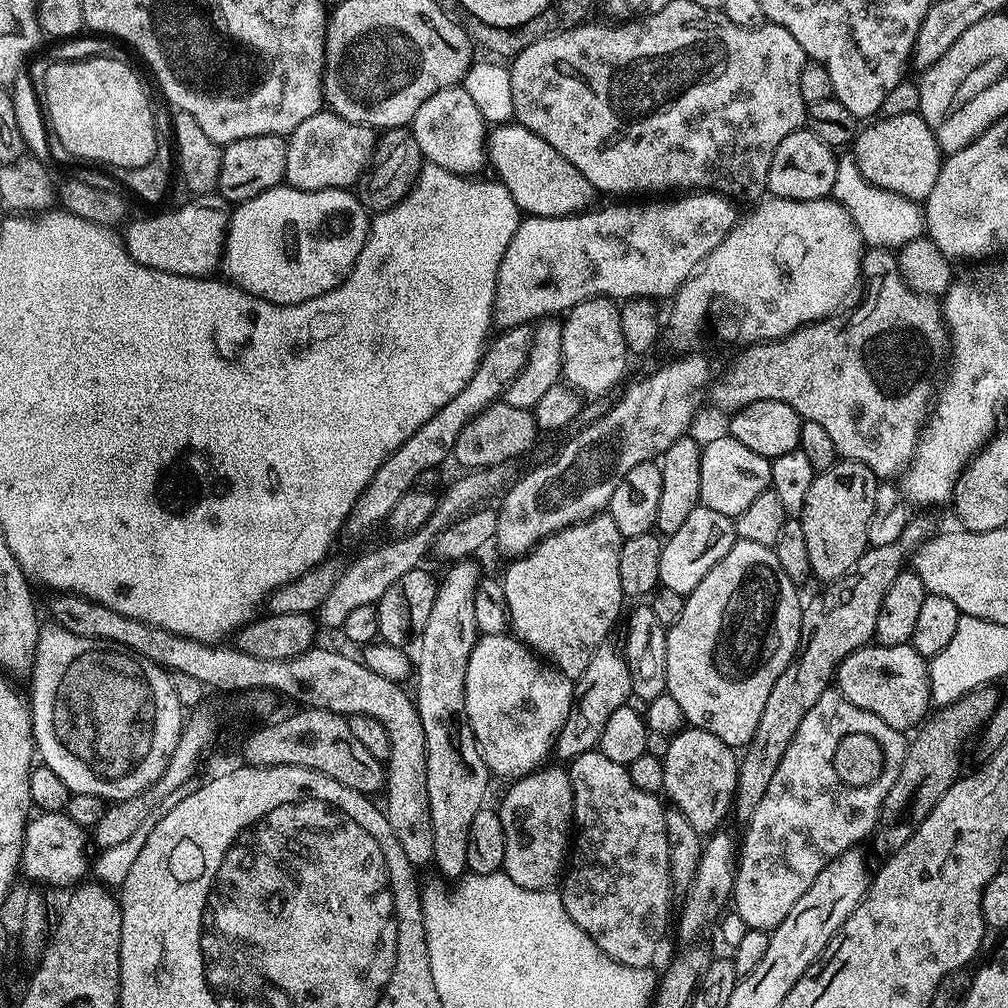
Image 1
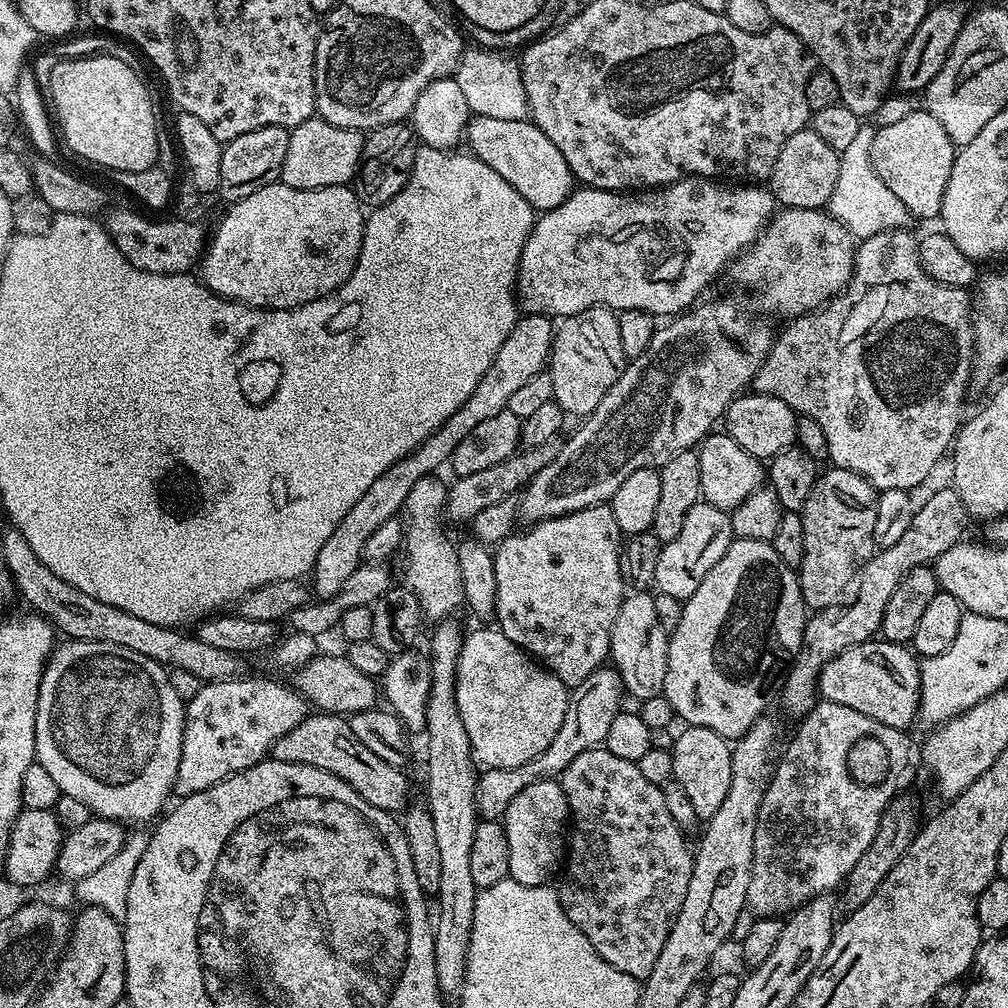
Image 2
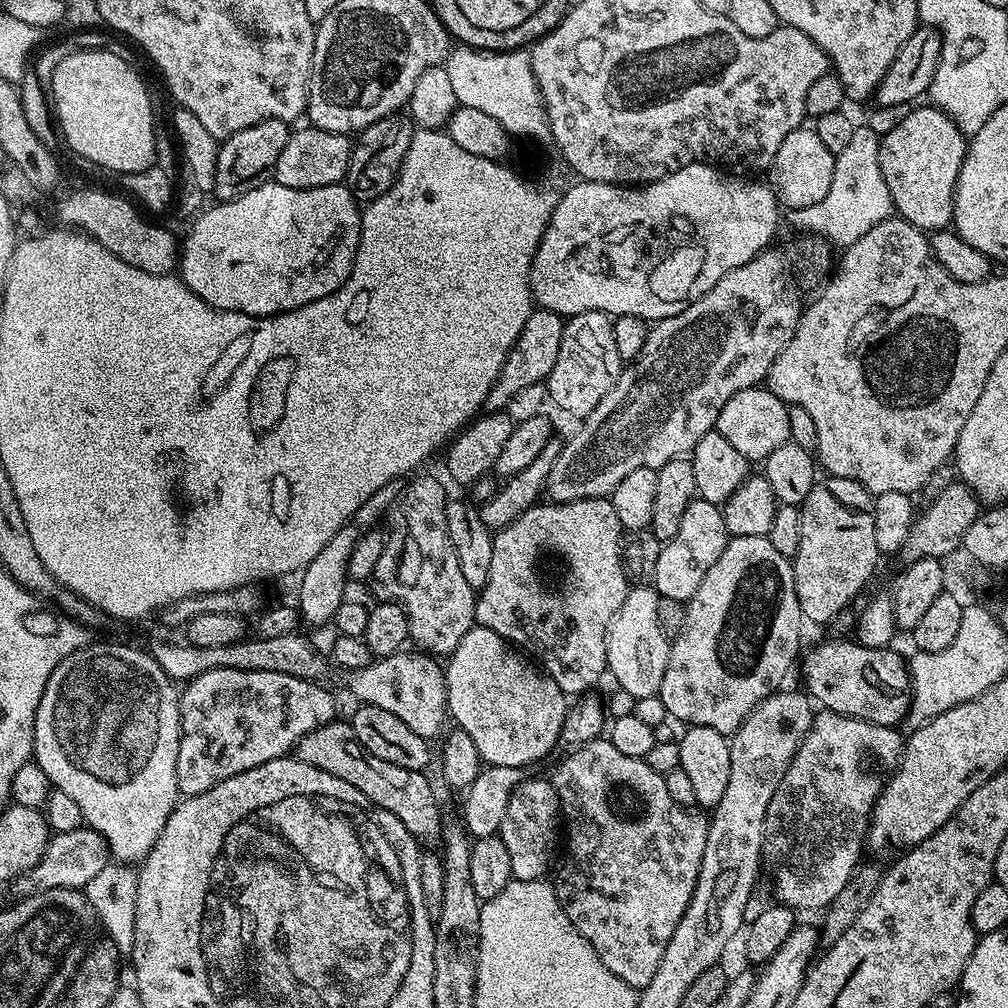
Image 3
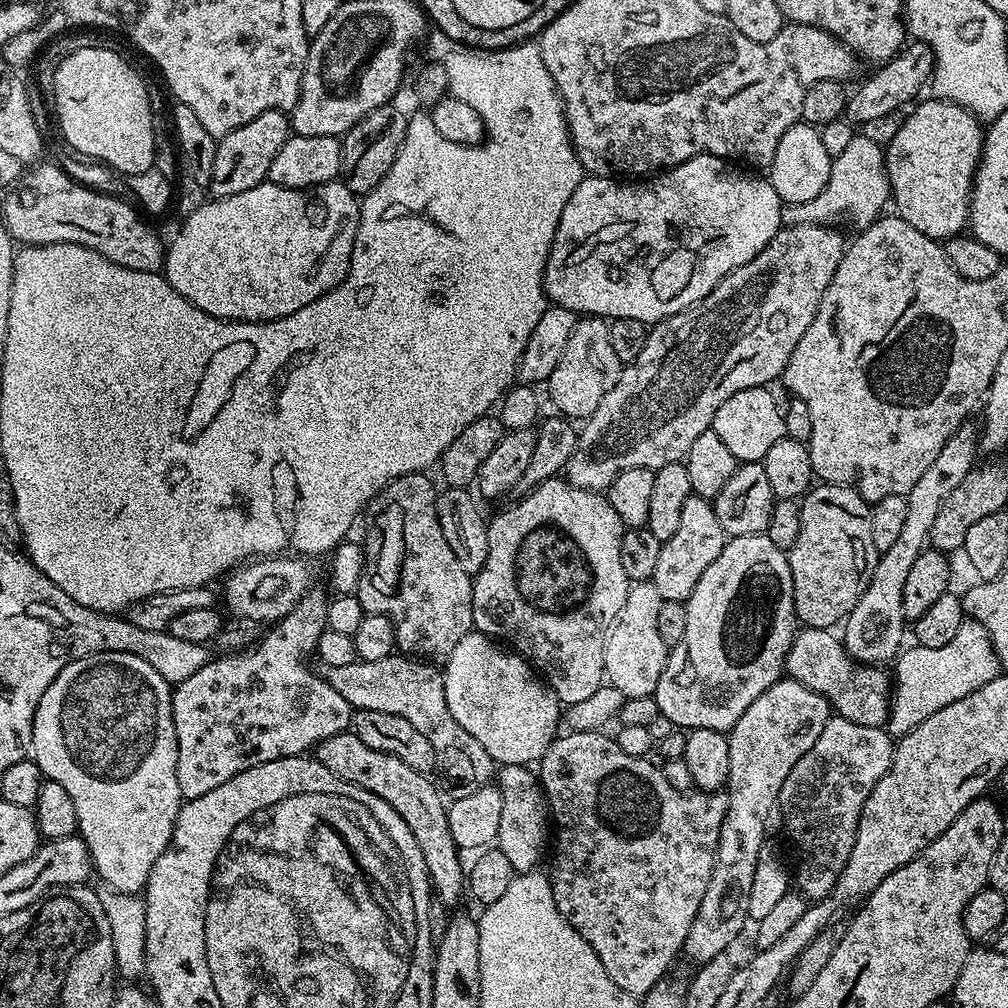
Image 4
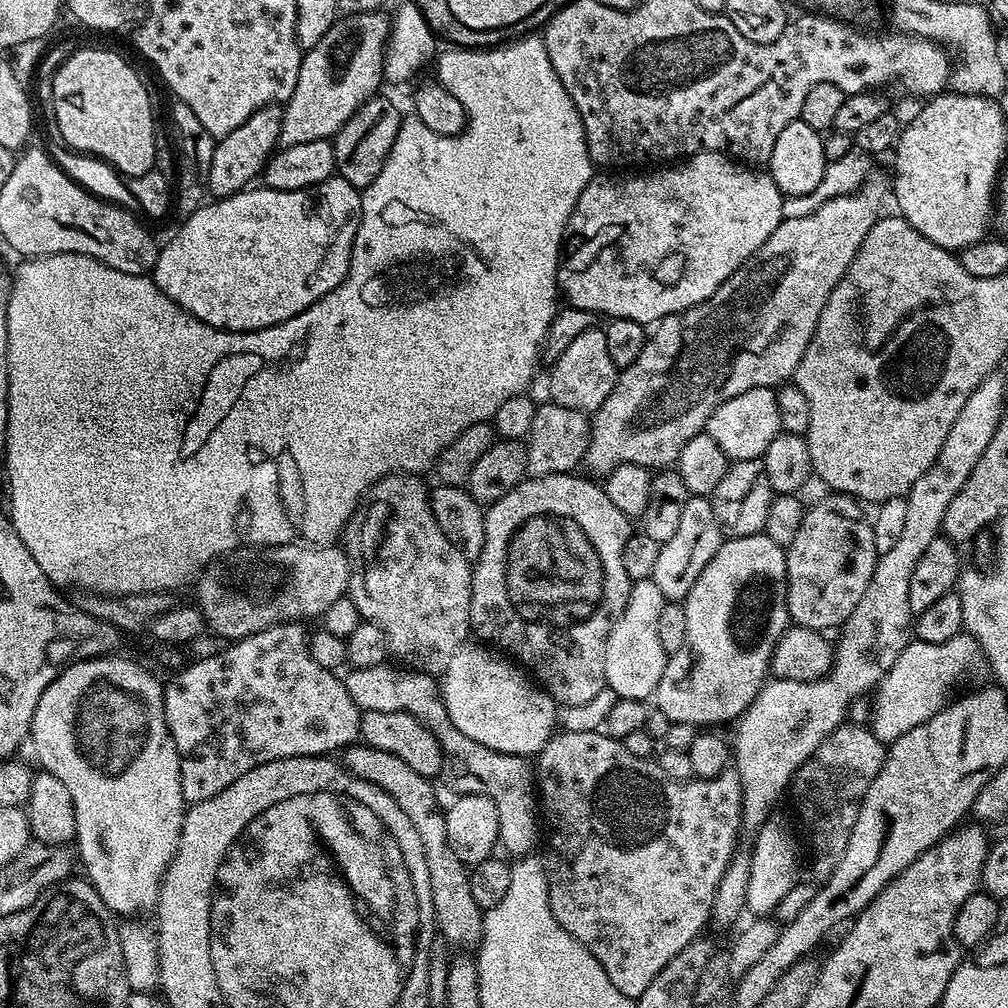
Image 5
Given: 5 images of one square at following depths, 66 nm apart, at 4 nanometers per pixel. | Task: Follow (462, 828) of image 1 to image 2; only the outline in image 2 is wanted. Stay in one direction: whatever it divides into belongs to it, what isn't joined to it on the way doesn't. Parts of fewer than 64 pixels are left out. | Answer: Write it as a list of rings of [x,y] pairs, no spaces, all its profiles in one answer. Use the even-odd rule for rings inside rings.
[[[455,619],[439,621],[432,632],[432,685],[430,698],[426,702],[426,722],[424,732],[428,736],[428,800],[426,807],[434,820],[435,841],[439,845],[439,855],[442,878],[439,881],[436,896],[440,901],[440,916],[435,917],[436,941],[434,942],[434,962],[438,966],[438,986],[441,993],[459,993],[464,985],[464,971],[468,961],[470,934],[474,926],[474,906],[476,905],[477,887],[474,878],[470,878],[470,849],[474,843],[474,830],[478,823],[476,811],[476,782],[478,779],[478,764],[472,755],[472,743],[466,734],[466,726],[462,726],[462,714],[456,701],[456,667],[460,651],[464,645],[465,629],[456,625]]]

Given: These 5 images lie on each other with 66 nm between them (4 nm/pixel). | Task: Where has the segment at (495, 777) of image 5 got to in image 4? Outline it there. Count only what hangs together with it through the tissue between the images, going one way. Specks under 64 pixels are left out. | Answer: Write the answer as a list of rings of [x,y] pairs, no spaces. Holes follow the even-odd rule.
[[[393,654],[378,658],[378,662],[356,659],[350,666],[323,666],[322,675],[354,710],[382,710],[382,714],[398,714],[415,726],[434,746],[437,769],[444,771],[443,787],[455,798],[474,794],[474,790],[493,779],[494,762],[490,754],[467,730],[462,730],[446,706],[446,686],[443,671],[435,663],[413,658],[407,654]],[[505,764],[499,771],[498,787],[502,794],[502,822],[498,822],[495,843],[502,850],[502,854],[506,854],[510,866],[514,866],[518,874],[539,869],[540,859],[543,856],[545,859],[546,849],[550,844],[550,809],[544,798],[544,789],[540,786],[537,773],[531,767],[522,764]]]

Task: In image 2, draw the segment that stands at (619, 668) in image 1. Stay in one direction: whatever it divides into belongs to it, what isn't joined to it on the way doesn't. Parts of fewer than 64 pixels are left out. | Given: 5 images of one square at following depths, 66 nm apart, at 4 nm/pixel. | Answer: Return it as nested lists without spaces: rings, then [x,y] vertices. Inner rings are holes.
[[[601,666],[594,670],[594,674],[590,674],[590,678],[582,678],[582,682],[571,689],[568,713],[566,718],[562,718],[562,726],[558,730],[558,734],[554,734],[554,742],[550,742],[550,746],[546,746],[546,750],[542,750],[542,754],[538,754],[538,758],[530,758],[530,762],[526,762],[522,766],[484,768],[479,773],[476,782],[477,813],[485,820],[500,820],[511,809],[514,798],[518,798],[518,793],[526,790],[526,786],[530,786],[539,780],[557,779],[560,773],[566,770],[566,766],[570,766],[570,762],[574,762],[574,758],[578,758],[578,754],[582,754],[591,748],[601,747],[606,734],[610,730],[610,725],[614,722],[614,718],[622,711],[620,703],[624,695],[626,695],[624,683],[622,678],[616,673],[615,667]]]

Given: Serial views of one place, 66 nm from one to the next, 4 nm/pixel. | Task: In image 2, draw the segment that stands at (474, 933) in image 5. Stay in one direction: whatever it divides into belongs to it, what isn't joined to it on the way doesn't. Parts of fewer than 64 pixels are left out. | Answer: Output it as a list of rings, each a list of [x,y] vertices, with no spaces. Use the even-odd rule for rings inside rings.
[[[320,712],[305,716],[302,722],[298,722],[298,726],[294,726],[294,730],[290,730],[290,734],[282,734],[282,738],[274,742],[270,756],[271,759],[282,762],[318,766],[318,770],[327,770],[329,774],[334,774],[334,778],[350,782],[350,786],[354,786],[354,790],[366,798],[368,808],[377,808],[380,814],[399,813],[409,803],[408,776],[404,770],[390,762],[382,762],[378,754],[374,754],[367,746],[362,746],[343,715]]]

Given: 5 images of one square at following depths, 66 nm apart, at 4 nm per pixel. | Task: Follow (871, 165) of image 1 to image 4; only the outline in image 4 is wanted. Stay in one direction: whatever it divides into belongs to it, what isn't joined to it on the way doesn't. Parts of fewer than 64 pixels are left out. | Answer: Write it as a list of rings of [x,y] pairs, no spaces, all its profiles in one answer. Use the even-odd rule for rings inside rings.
[[[921,99],[911,109],[913,112],[904,116],[898,134],[886,145],[883,171],[888,178],[891,203],[896,203],[895,211],[900,217],[910,222],[914,230],[943,242],[965,231],[968,206],[972,203],[972,179],[980,165],[985,129],[962,106],[949,100],[927,99]]]

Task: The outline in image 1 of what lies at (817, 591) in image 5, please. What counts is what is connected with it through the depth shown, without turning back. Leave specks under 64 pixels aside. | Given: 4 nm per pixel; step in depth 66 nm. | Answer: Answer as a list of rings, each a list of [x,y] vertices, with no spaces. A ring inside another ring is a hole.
[[[837,459],[824,472],[817,472],[814,482],[810,482],[810,490],[806,493],[806,506],[802,506],[798,519],[802,522],[802,531],[806,533],[806,550],[810,550],[810,566],[815,579],[831,582],[840,580],[862,558],[862,554],[870,547],[868,531],[870,518],[874,514],[874,498],[878,477],[862,462]]]

